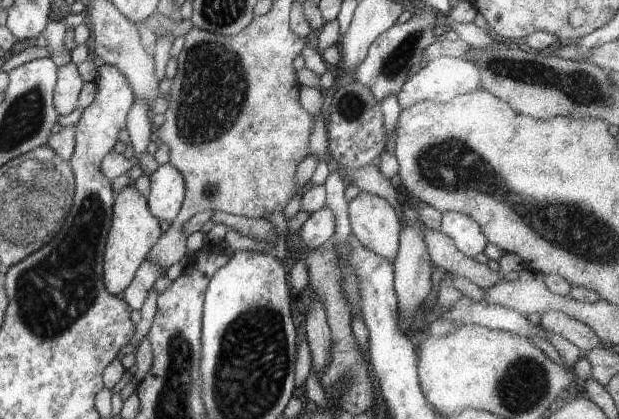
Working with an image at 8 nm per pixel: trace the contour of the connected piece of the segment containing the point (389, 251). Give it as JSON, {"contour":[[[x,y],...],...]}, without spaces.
{"contour":[[[359,192],[359,194],[348,201],[347,214],[351,234],[358,240],[359,244],[369,252],[374,252],[376,256],[388,260],[390,264],[394,264],[396,252],[399,246],[399,234],[401,230],[401,220],[396,216],[396,212],[392,210],[386,200],[378,198],[368,192]]]}

